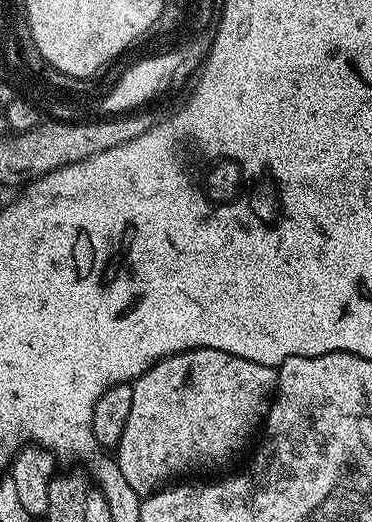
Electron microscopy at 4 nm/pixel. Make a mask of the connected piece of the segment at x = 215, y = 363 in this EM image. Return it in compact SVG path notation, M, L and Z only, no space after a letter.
M192 349L186 353L176 353L153 365L143 376L132 382L131 415L127 418L127 427L123 430L123 439L115 450L115 460L119 471L123 471L123 479L131 483L137 493L148 495L172 482L184 469L205 469L208 465L225 465L245 444L253 433L253 428L260 426L269 414L269 406L273 403L273 394L277 391L277 369L271 365L255 363L251 359L239 359L239 355L224 353L218 349Z

